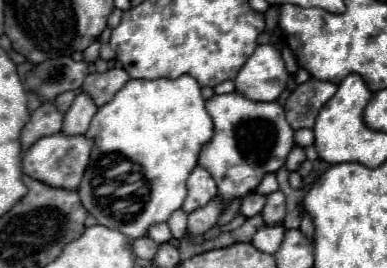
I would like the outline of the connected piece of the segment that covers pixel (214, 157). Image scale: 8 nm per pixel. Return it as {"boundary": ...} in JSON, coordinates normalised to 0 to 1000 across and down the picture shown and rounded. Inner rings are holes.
{"boundary":[[[620,347],[553,354],[532,377],[532,414],[553,451],[553,511],[517,556],[512,616],[532,623],[563,698],[563,743],[579,780],[594,772],[605,743],[625,743],[651,720],[682,653],[713,646],[734,608],[739,578],[760,549],[760,489],[734,437],[734,407],[724,384],[661,384],[636,369]],[[610,616],[646,616],[651,653],[630,668],[599,668],[594,638]]]}

